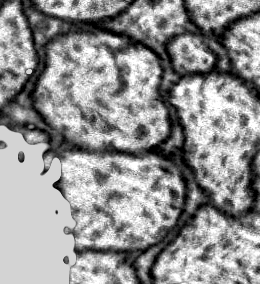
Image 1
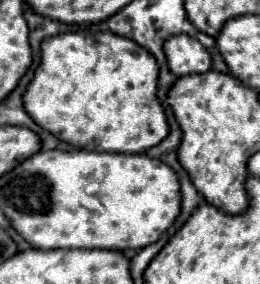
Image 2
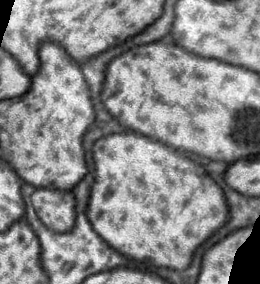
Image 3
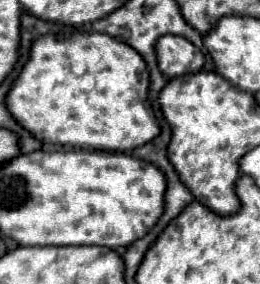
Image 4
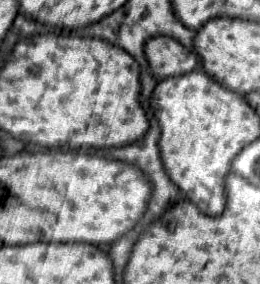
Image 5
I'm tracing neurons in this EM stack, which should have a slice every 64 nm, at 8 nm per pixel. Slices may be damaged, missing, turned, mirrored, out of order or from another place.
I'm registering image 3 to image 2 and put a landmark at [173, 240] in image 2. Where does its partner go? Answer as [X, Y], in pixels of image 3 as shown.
[119, 35]

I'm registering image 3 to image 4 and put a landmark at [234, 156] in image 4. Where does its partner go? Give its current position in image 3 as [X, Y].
[35, 97]

